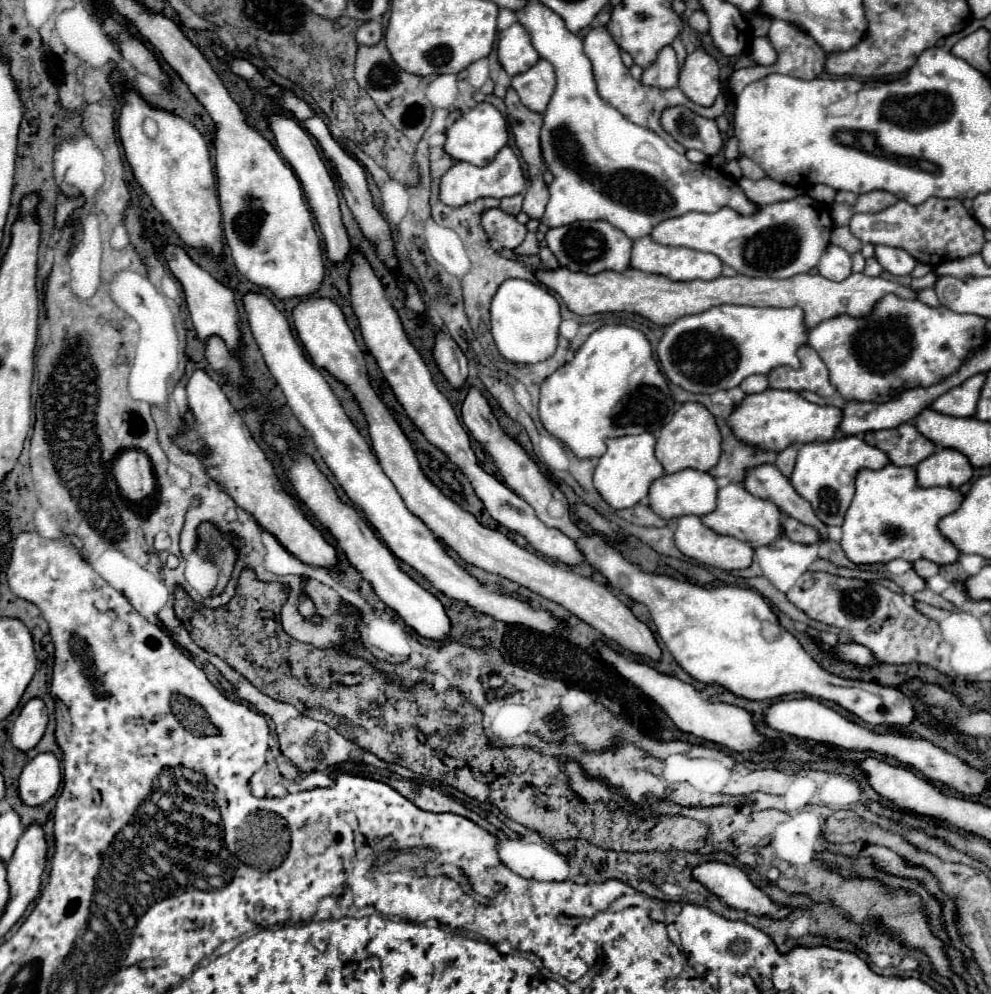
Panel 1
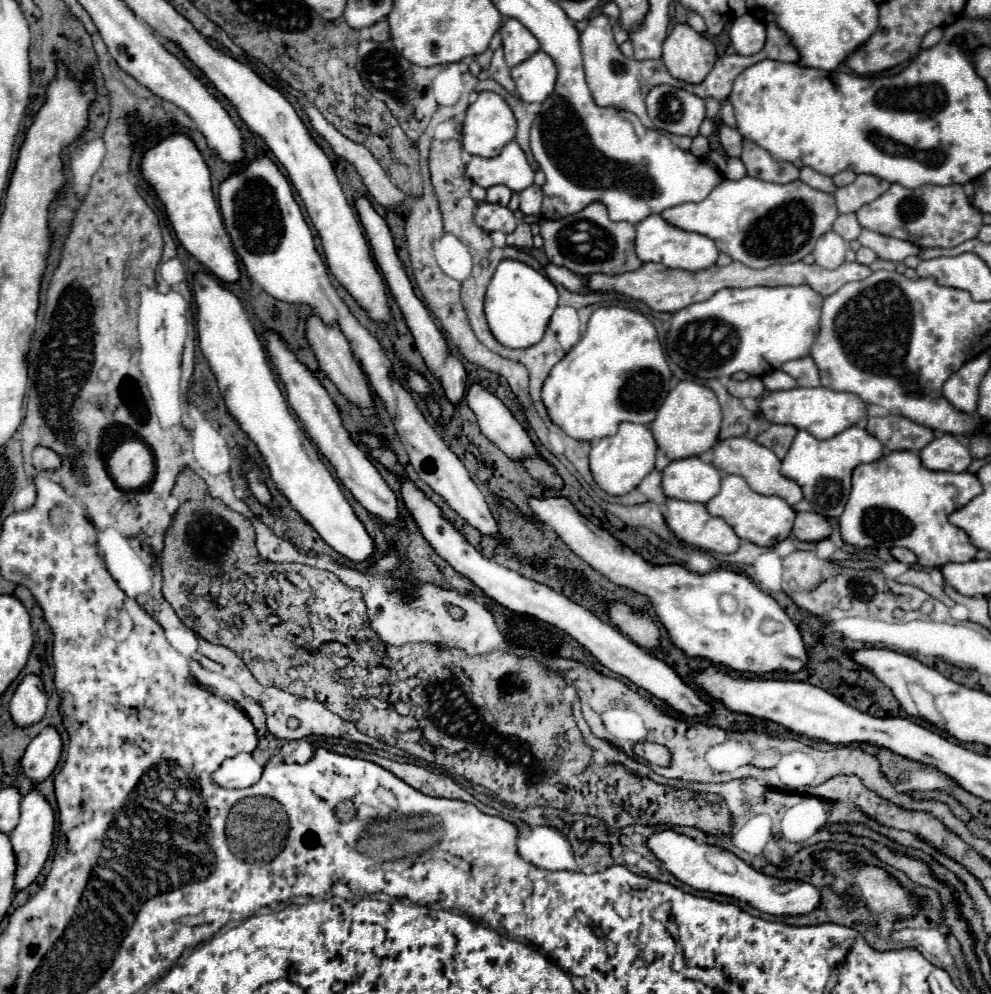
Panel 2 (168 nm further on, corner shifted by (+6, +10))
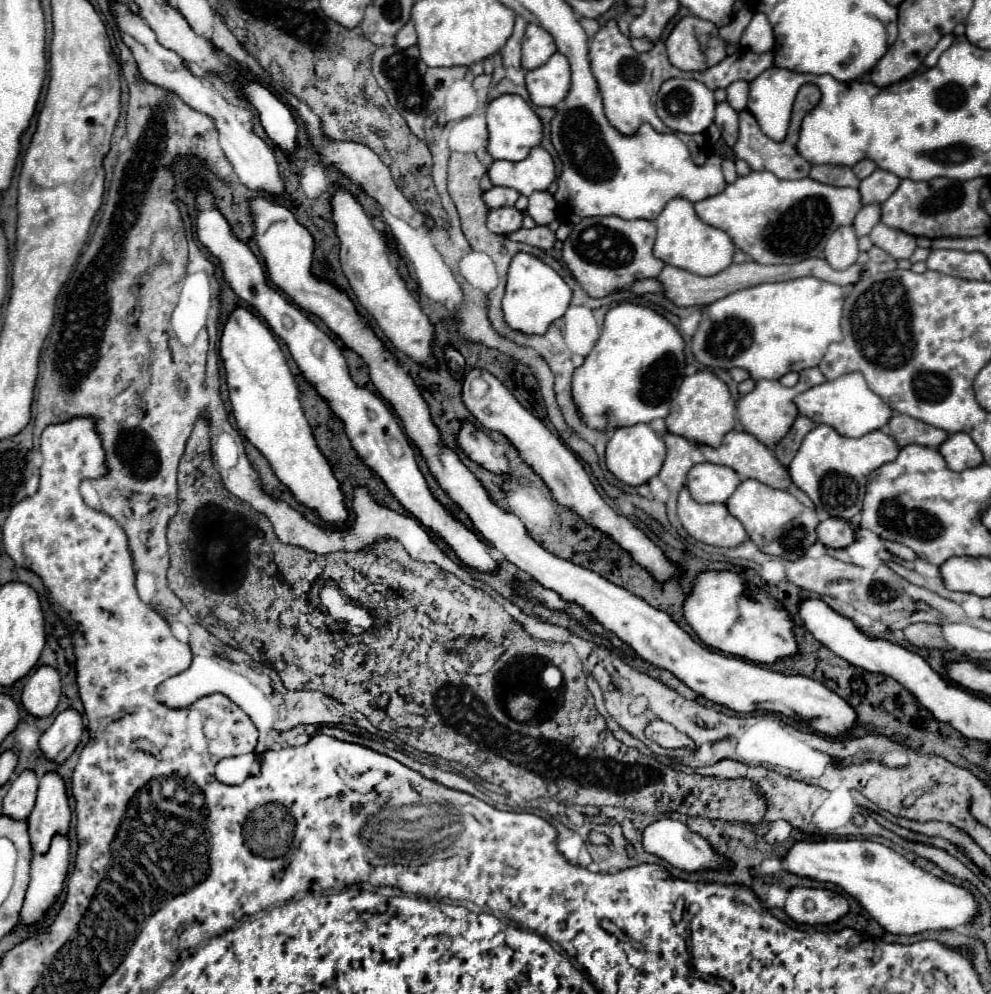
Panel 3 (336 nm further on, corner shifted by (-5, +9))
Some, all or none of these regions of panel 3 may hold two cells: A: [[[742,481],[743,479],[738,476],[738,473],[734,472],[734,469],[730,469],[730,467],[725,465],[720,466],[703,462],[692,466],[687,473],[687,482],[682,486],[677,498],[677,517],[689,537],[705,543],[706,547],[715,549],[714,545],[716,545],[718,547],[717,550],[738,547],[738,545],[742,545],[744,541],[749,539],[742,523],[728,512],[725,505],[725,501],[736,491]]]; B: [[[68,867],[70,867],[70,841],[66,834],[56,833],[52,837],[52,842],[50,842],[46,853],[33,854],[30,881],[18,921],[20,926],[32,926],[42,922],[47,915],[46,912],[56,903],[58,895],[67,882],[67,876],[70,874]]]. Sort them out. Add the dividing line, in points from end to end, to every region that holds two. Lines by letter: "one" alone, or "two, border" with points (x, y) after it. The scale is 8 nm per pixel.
A: two, border (686, 483), (689, 493), (698, 502), (721, 502), (724, 504)
B: one

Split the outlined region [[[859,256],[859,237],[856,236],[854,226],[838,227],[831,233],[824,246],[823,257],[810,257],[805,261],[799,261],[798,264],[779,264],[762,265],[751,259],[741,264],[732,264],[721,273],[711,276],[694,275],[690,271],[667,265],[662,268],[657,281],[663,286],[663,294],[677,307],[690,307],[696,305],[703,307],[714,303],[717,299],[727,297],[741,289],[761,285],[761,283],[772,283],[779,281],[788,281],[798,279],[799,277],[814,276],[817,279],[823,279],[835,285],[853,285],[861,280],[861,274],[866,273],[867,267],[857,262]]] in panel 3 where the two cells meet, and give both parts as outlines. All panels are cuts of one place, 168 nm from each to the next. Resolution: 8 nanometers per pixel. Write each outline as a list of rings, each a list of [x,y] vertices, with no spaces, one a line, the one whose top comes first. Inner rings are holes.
[[[854,226],[838,227],[831,233],[824,246],[823,257],[836,270],[848,269],[855,265],[859,256],[859,237]]]
[[[810,257],[805,261],[799,261],[798,264],[779,265],[762,265],[749,259],[747,262],[741,264],[732,264],[721,273],[707,277],[694,275],[694,273],[690,273],[690,271],[685,271],[685,269],[665,264],[660,276],[657,277],[657,281],[662,284],[664,289],[663,294],[668,300],[675,303],[677,307],[688,308],[694,305],[697,307],[710,305],[710,303],[714,303],[717,299],[727,297],[735,291],[747,289],[747,287],[754,287],[754,285],[761,285],[761,283],[788,281],[806,276],[814,276],[817,279],[823,279],[823,281],[828,281],[835,285],[853,285],[853,283],[861,280],[861,274],[866,273],[866,271],[867,267],[858,264],[858,262],[848,267],[848,269],[833,269],[833,267],[828,264],[825,257]]]

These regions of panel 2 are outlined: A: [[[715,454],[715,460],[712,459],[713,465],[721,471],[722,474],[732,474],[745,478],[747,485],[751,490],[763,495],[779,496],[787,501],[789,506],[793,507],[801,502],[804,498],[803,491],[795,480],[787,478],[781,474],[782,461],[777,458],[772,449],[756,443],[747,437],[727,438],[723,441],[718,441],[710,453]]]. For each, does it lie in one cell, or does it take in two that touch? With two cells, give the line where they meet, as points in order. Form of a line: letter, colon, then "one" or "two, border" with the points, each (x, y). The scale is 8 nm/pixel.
A: one

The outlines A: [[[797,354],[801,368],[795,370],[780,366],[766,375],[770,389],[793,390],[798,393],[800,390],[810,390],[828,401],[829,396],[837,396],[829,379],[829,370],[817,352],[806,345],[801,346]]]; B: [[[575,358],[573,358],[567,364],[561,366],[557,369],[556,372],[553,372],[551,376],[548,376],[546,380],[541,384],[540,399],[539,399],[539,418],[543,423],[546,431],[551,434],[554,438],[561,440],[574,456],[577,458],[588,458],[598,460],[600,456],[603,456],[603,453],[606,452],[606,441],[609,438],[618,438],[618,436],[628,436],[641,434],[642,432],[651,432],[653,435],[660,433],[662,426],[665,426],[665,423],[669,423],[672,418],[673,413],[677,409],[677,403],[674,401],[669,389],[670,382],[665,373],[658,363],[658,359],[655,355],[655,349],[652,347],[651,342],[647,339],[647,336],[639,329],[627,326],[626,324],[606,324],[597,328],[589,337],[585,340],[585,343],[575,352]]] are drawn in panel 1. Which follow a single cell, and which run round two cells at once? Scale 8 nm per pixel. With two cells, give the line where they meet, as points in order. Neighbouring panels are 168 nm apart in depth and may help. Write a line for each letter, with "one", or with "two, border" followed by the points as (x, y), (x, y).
A: one
B: one

